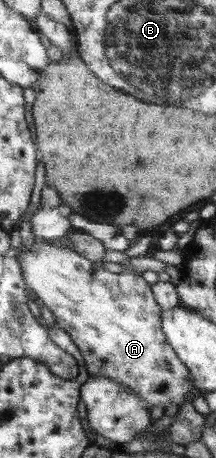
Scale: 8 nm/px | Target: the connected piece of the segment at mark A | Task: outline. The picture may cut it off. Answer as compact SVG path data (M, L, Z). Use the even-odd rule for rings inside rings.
M35 239L30 249L23 247L16 261L22 266L28 287L52 311L54 322L66 330L78 345L91 376L107 376L135 390L147 402L149 409L155 409L155 406L166 408L174 403L181 407L187 400L187 393L197 389L190 370L166 341L162 328L162 306L154 297L153 285L146 283L141 274L111 273L73 249L48 245L39 239Z

